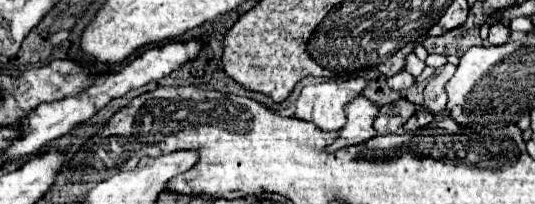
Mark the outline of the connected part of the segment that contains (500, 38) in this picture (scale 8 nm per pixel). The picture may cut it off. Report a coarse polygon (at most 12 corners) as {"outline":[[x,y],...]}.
{"outline":[[503,22],[491,26],[487,40],[493,46],[509,42],[511,30]]}

